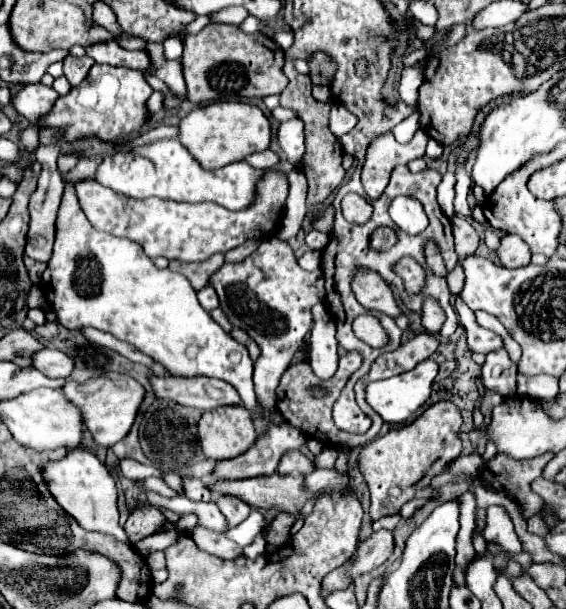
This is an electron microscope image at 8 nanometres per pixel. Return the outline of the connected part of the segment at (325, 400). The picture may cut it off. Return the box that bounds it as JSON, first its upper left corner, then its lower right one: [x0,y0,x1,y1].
[276,353,384,447]

